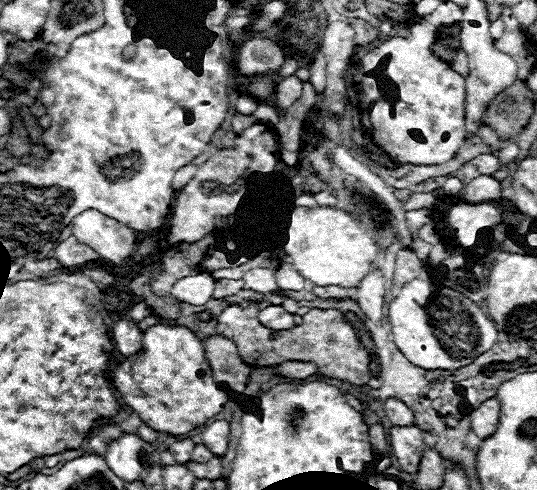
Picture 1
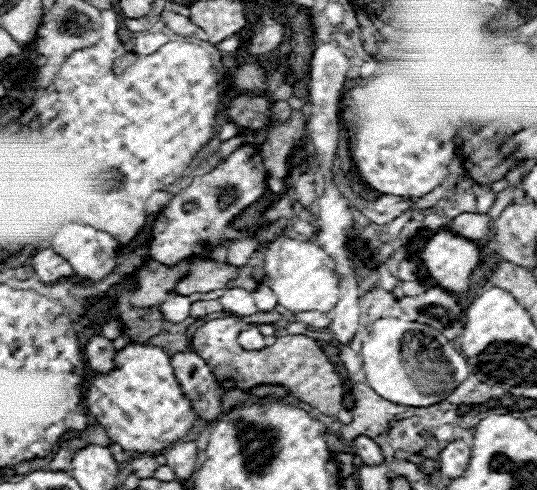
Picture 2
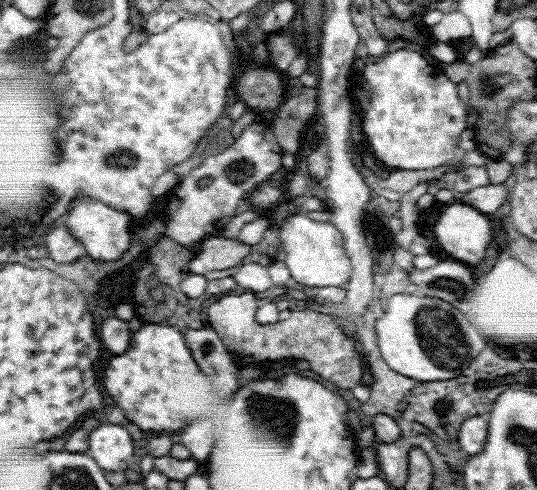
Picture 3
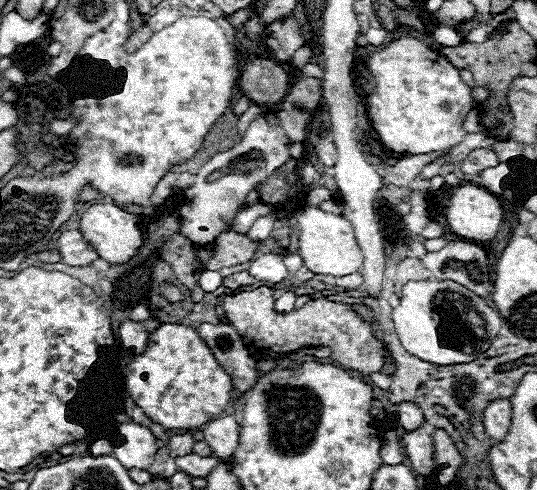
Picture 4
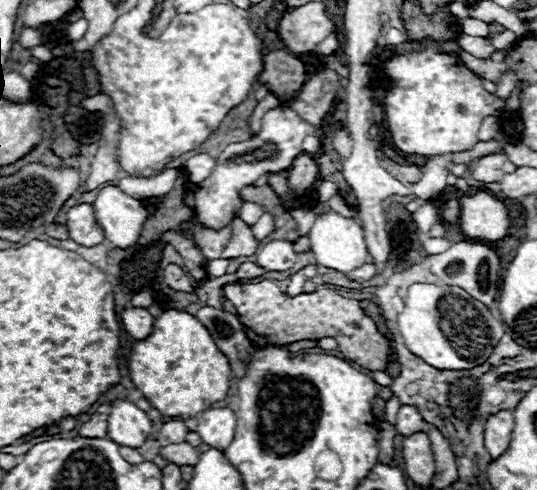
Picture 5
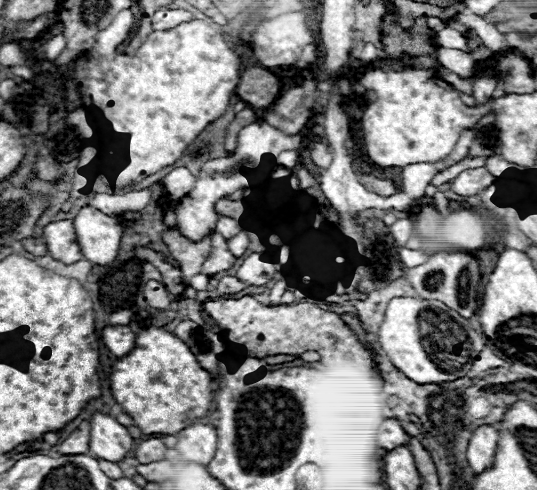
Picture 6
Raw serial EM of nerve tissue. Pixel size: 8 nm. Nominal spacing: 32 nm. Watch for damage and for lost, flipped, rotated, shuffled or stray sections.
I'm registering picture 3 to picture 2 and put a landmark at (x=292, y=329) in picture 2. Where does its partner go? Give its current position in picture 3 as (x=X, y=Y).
(x=307, y=306)

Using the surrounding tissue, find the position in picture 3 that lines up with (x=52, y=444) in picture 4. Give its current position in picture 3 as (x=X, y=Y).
(x=29, y=439)

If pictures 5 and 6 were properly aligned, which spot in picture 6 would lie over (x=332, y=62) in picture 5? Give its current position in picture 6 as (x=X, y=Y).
(x=309, y=76)

